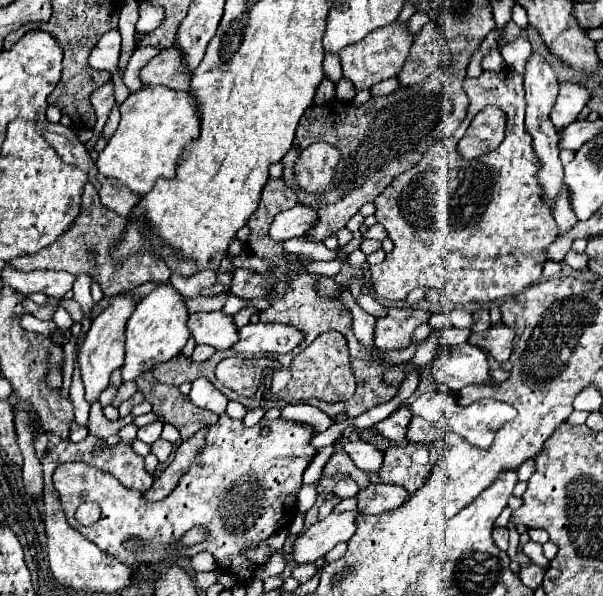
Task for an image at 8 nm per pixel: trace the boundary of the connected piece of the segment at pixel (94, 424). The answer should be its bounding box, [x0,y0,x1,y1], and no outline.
[87,402,134,440]

